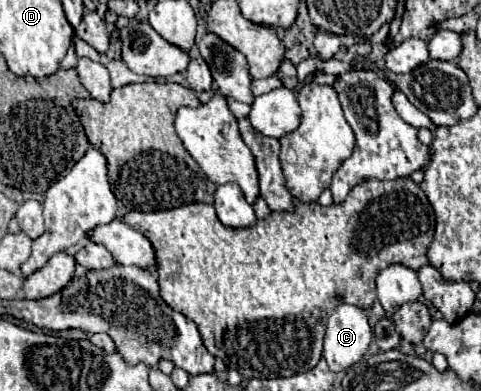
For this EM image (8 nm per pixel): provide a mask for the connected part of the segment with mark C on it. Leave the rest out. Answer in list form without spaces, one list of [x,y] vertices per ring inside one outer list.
[[[338,305],[326,323],[324,359],[330,371],[344,371],[358,363],[372,341],[366,311],[354,305]]]

